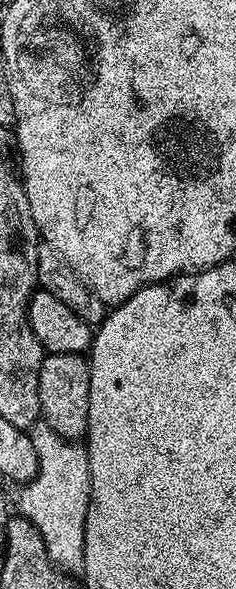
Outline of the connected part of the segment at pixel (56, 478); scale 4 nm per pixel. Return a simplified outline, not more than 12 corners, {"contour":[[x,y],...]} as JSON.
{"contour":[[38,422],[24,518],[66,573],[85,565],[89,452]]}

